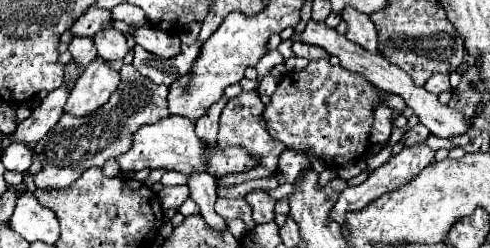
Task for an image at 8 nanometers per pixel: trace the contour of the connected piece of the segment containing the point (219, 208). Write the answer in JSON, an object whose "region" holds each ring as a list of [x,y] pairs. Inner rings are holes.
{"region":[[[218,199],[216,201],[216,213],[220,217],[226,217],[228,219],[242,219],[246,221],[248,229],[254,229],[254,221],[252,221],[252,207],[248,205],[246,199]]]}

